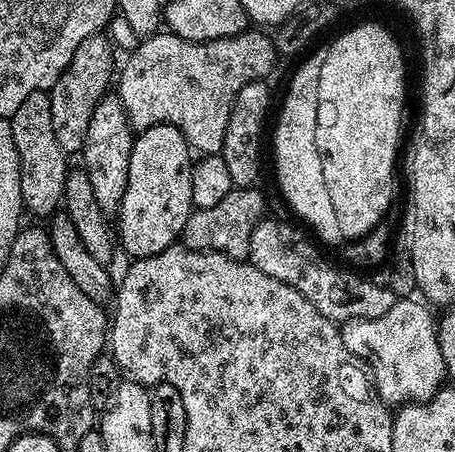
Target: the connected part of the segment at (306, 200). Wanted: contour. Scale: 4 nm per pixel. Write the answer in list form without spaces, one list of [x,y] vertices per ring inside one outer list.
[[[317,51],[309,61],[300,65],[300,70],[288,85],[288,94],[280,105],[280,114],[275,114],[276,130],[270,133],[270,149],[276,160],[276,185],[284,201],[328,245],[341,244],[345,240],[342,227],[338,227],[338,214],[330,203],[330,191],[326,191],[326,179],[322,179],[322,159],[316,146],[318,123],[318,75],[324,62],[323,52]]]

